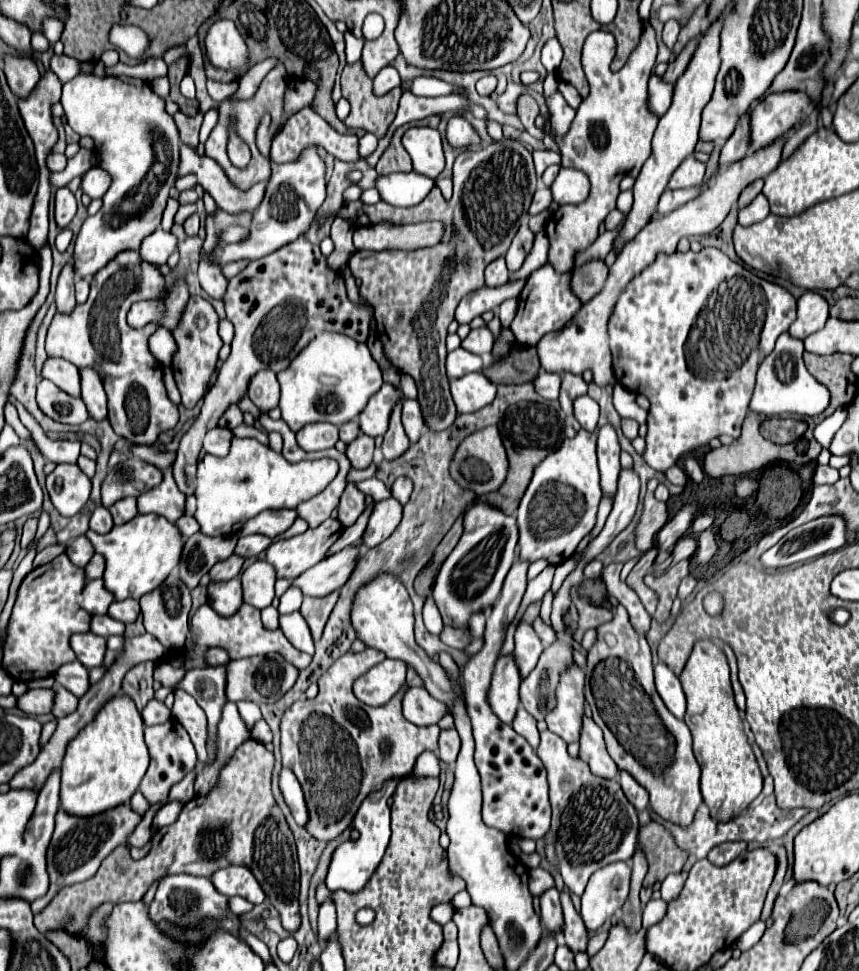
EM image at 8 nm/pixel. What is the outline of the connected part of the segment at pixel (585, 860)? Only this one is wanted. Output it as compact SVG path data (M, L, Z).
M541 733L537 755L549 773L549 799L553 807L551 835L555 839L559 873L567 889L581 897L589 877L599 867L633 857L639 833L637 813L617 781L595 777L585 761L573 759L567 753L567 743L555 737L555 733Z

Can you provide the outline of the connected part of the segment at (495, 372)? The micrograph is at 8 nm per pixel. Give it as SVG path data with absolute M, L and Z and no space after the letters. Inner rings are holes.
M515 345L511 355L503 361L493 363L485 375L495 385L521 385L531 383L539 375L539 357L535 347Z

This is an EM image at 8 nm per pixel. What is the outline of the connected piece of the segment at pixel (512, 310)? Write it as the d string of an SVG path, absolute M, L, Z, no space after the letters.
M508 299L499 306L499 319L502 327L510 327L518 307L518 299Z

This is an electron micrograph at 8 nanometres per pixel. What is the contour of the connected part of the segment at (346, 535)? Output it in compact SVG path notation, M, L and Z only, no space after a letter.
M375 503L367 505L367 507L365 507L365 511L363 511L363 515L359 517L359 521L355 521L351 527L347 527L347 529L343 531L343 535L341 535L339 543L335 543L335 549L331 549L331 553L341 551L343 547L349 547L349 545L353 545L357 539L361 539L361 535L363 535L363 531L365 531L365 527L367 527L367 521L369 521L369 515L371 515L373 505L375 505Z

